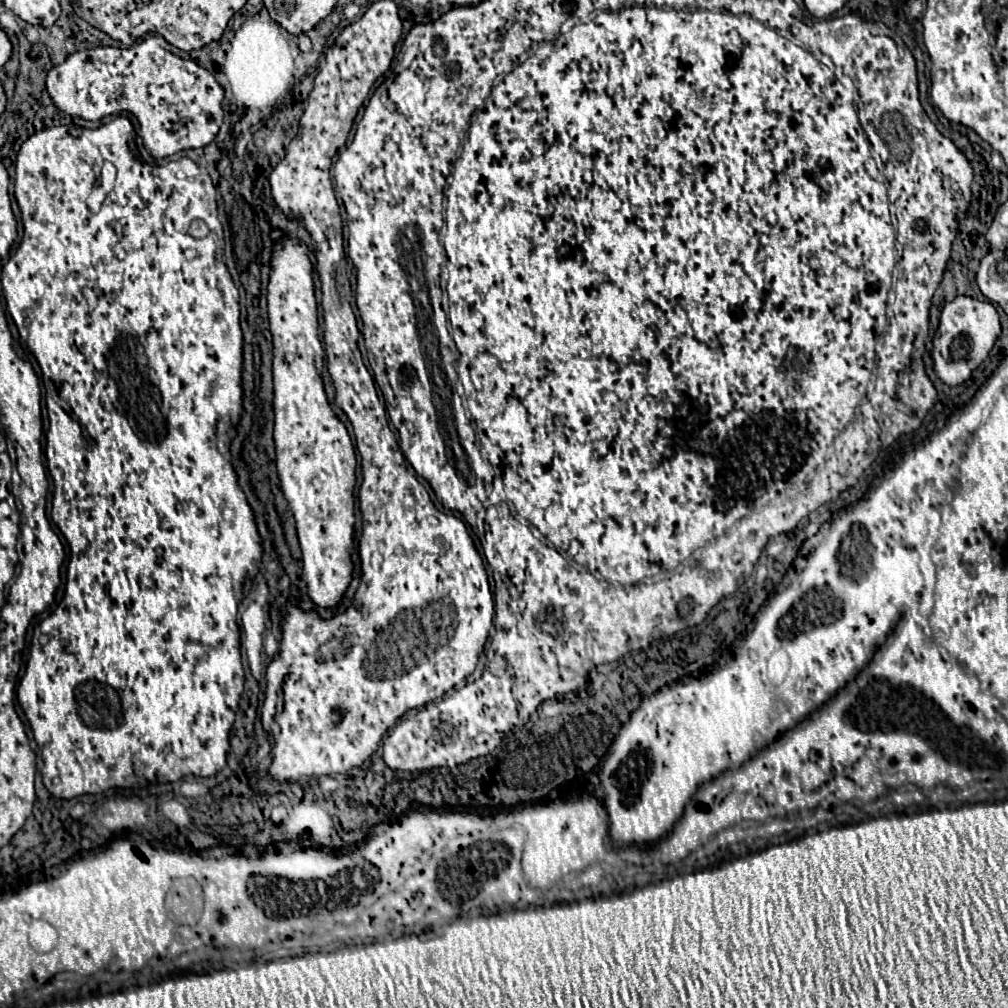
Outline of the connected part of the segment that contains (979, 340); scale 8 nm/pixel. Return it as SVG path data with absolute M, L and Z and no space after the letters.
M955 297L943 307L939 327L933 335L931 357L935 375L947 385L961 385L965 379L969 379L971 371L979 367L981 361L989 355L999 333L999 315L989 301L977 301L973 297Z

